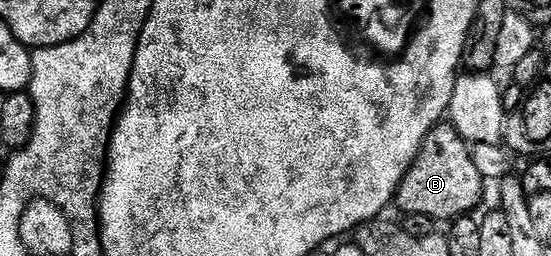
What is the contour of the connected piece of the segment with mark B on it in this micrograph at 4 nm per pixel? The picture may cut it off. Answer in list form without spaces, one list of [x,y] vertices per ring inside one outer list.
[[[440,122],[436,124],[433,130],[423,140],[421,150],[417,158],[409,166],[405,178],[401,182],[399,191],[395,194],[394,203],[399,204],[400,213],[412,216],[413,214],[425,214],[437,222],[450,222],[459,216],[465,216],[474,213],[475,207],[483,200],[483,187],[485,181],[481,170],[477,170],[477,165],[473,163],[473,154],[471,145],[456,130],[450,122]]]

